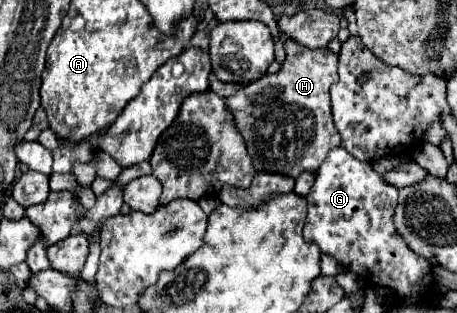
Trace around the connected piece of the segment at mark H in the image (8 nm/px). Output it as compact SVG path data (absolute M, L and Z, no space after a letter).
M286 41L286 53L288 53L288 57L286 57L286 61L282 63L282 67L280 67L280 71L278 71L276 75L264 75L264 77L260 77L258 81L244 85L240 91L236 91L234 95L230 95L230 97L226 99L226 109L234 115L234 123L236 123L238 131L242 133L242 137L244 137L244 141L246 141L246 149L248 149L248 153L250 153L250 157L252 157L254 169L260 171L260 173L278 173L278 175L286 175L286 177L296 179L300 173L316 173L318 167L324 163L326 155L328 155L334 147L340 147L340 141L342 141L342 139L340 139L340 135L338 135L338 129L336 129L334 123L332 123L330 93L328 93L330 85L338 81L338 73L336 73L338 57L336 57L330 49L308 49L308 47L302 47L302 45L298 45L298 43L290 43L290 41Z

